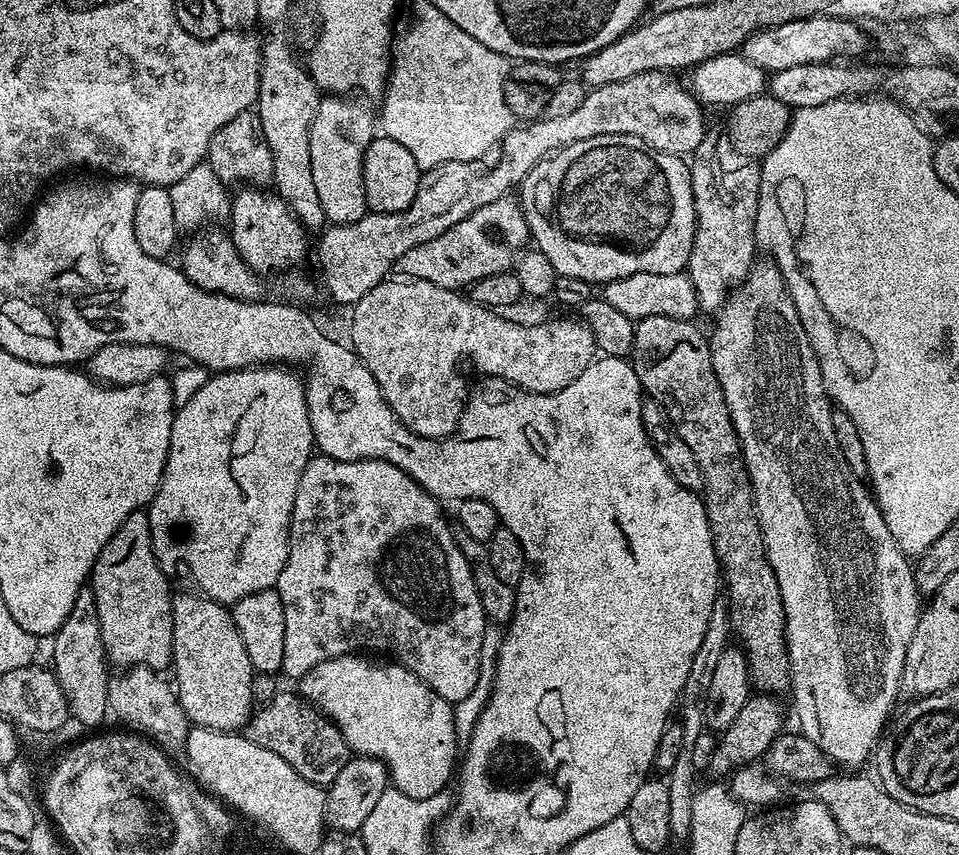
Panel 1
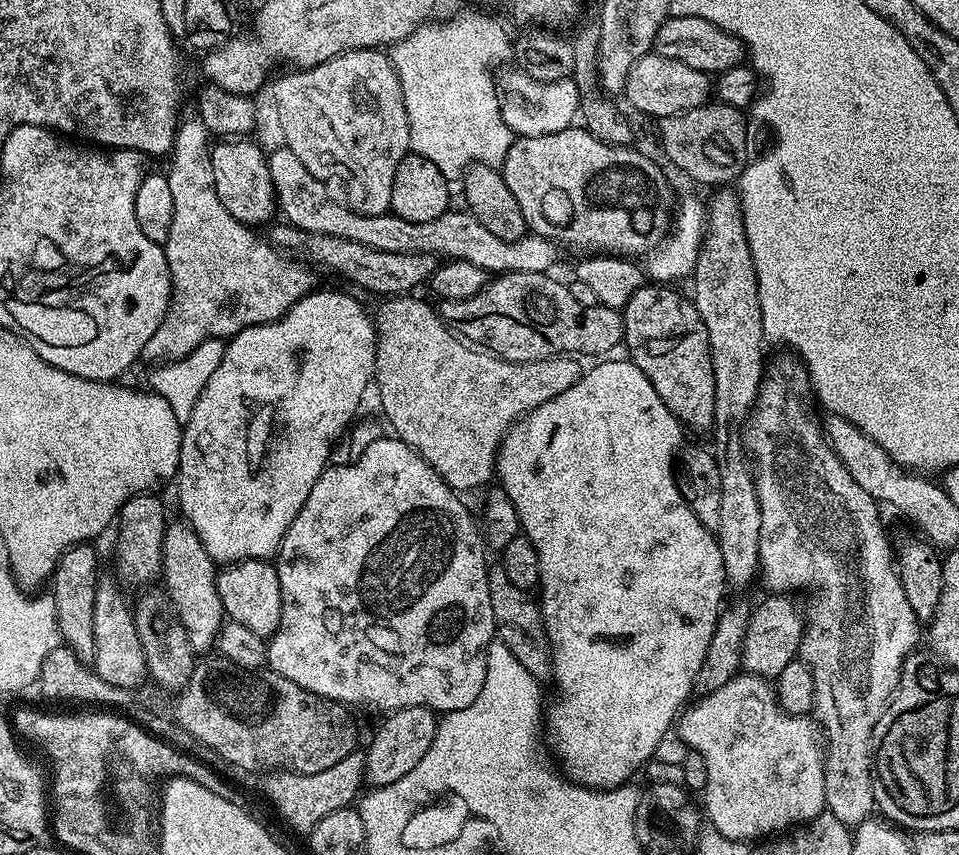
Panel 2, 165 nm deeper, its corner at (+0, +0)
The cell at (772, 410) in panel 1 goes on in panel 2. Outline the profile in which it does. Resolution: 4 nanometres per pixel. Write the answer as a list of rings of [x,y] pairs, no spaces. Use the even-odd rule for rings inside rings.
[[[799,358],[792,360],[776,360],[767,365],[764,376],[760,379],[760,393],[756,395],[756,405],[742,429],[744,434],[744,447],[750,457],[750,463],[754,469],[758,506],[761,507],[761,536],[758,538],[759,575],[769,584],[771,591],[776,594],[796,594],[799,588],[809,588],[812,597],[806,604],[806,623],[804,626],[804,637],[800,640],[799,659],[810,666],[810,674],[814,678],[814,702],[812,712],[814,719],[826,741],[824,749],[824,781],[826,782],[826,798],[824,803],[827,811],[838,818],[838,822],[855,826],[862,821],[869,819],[876,808],[874,798],[874,786],[872,785],[872,735],[874,726],[878,718],[886,710],[888,701],[896,693],[896,687],[900,681],[900,671],[907,656],[912,655],[917,647],[916,639],[921,639],[922,624],[916,619],[914,610],[910,608],[910,603],[906,600],[906,593],[903,589],[900,576],[897,572],[897,565],[894,563],[893,549],[889,548],[888,540],[884,534],[884,528],[880,525],[880,512],[878,502],[854,478],[850,478],[850,470],[842,466],[838,454],[828,445],[828,437],[824,434],[821,421],[812,417],[812,412],[808,409],[808,396],[810,400],[810,385],[808,383],[808,370],[804,367],[804,361]]]

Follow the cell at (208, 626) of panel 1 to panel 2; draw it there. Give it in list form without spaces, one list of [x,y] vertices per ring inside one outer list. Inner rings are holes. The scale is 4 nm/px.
[[[176,518],[173,524],[171,521],[165,527],[160,567],[163,587],[172,599],[182,626],[186,626],[186,638],[190,638],[192,651],[197,654],[211,653],[208,651],[217,647],[217,636],[226,623],[222,598],[218,598],[216,585],[218,565],[210,558],[210,554],[206,554],[206,546],[202,546],[198,534],[187,520]]]

